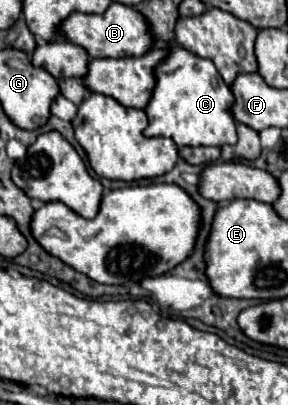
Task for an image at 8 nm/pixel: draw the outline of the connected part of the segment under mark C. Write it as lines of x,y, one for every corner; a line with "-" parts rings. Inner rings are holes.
168,43
168,55
158,65
160,75
156,75
156,85
144,113
148,117
148,127
144,137
170,137
178,147
198,147
198,145
234,145
236,143
236,121
230,115
230,105
234,101
230,87
220,79
214,63
192,55
180,43

